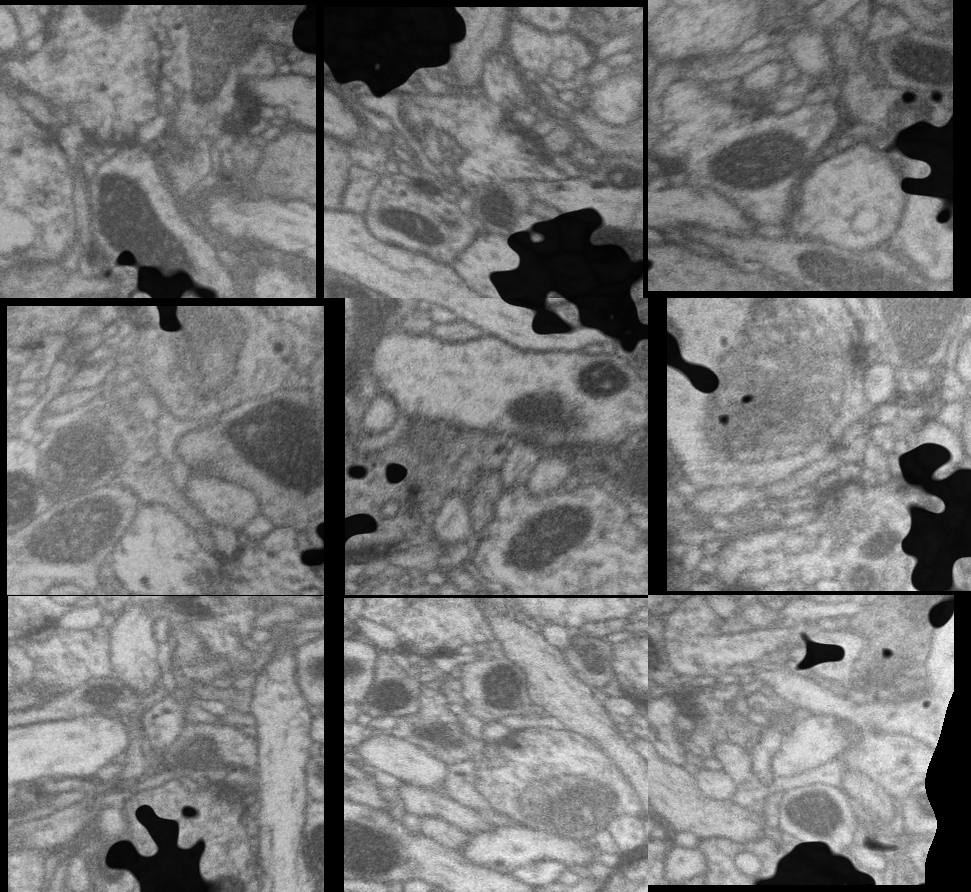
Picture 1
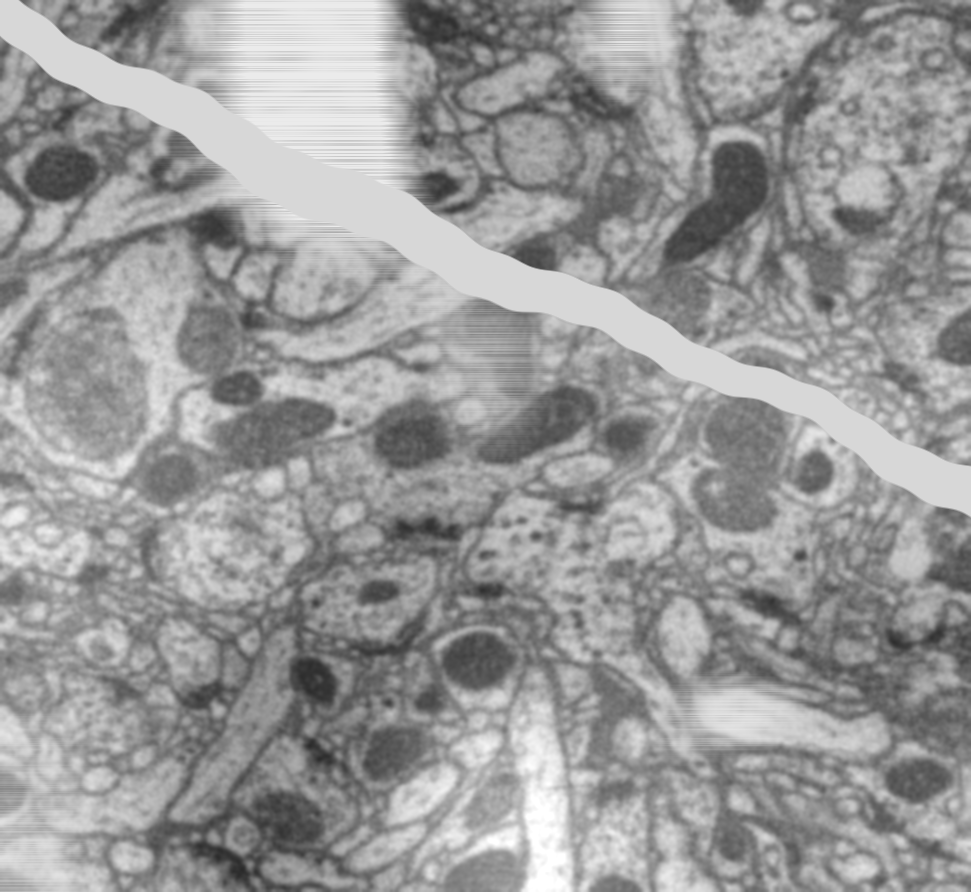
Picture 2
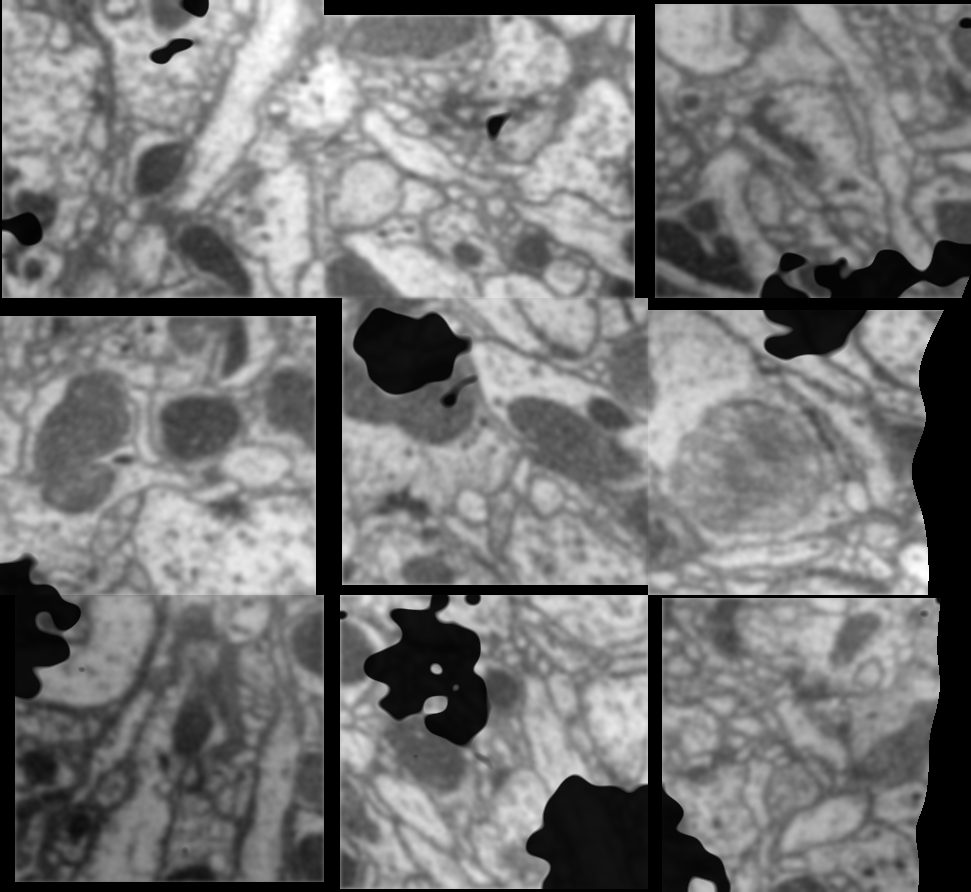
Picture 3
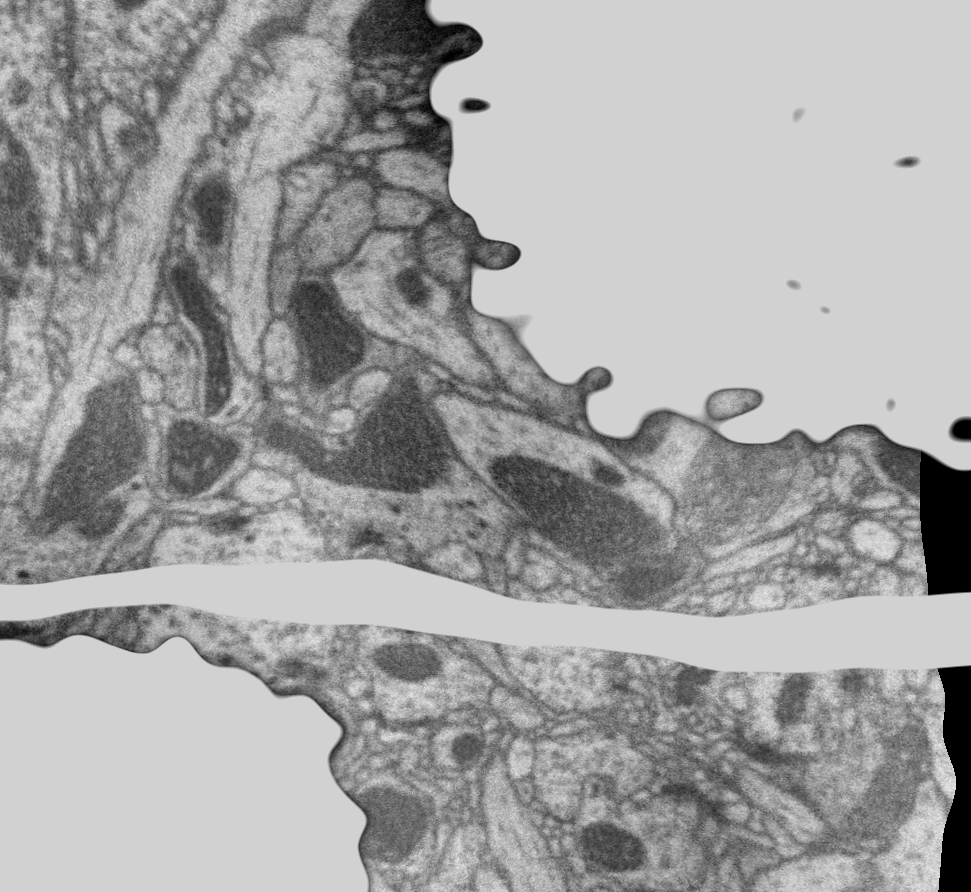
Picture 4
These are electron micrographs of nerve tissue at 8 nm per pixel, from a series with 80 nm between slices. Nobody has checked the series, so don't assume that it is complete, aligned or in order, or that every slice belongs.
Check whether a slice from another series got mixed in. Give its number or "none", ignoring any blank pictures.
none

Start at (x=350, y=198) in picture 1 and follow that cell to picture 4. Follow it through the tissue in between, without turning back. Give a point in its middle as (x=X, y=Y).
(x=399, y=208)

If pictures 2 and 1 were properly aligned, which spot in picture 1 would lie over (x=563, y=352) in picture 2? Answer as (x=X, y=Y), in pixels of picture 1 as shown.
(x=297, y=352)

